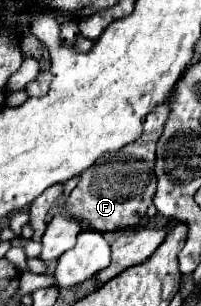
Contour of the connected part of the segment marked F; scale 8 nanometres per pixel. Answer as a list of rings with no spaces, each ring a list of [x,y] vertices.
[[[173,94],[171,98],[167,98],[167,102],[163,102],[163,106],[157,106],[155,110],[151,110],[151,114],[147,114],[147,118],[143,118],[143,134],[131,146],[123,148],[125,152],[129,152],[125,158],[115,160],[115,164],[99,164],[99,166],[95,164],[81,174],[81,182],[75,186],[75,190],[71,192],[65,204],[65,212],[69,216],[83,220],[89,228],[101,234],[131,228],[139,224],[141,218],[145,218],[145,212],[151,206],[155,184],[157,184],[155,170],[153,170],[155,146],[159,136],[163,134],[163,126],[171,110],[171,100]]]

